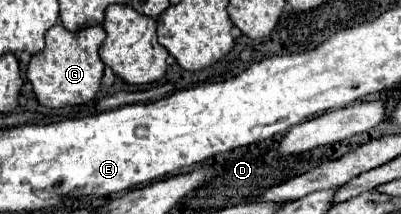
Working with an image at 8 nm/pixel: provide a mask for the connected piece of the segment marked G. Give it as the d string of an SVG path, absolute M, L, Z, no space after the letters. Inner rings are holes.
M61 24L51 26L51 30L45 32L45 48L33 54L27 66L27 78L33 84L37 100L47 108L77 106L93 100L101 86L105 66L99 58L99 46L103 40L105 30L101 24L83 28L79 32L65 30Z

